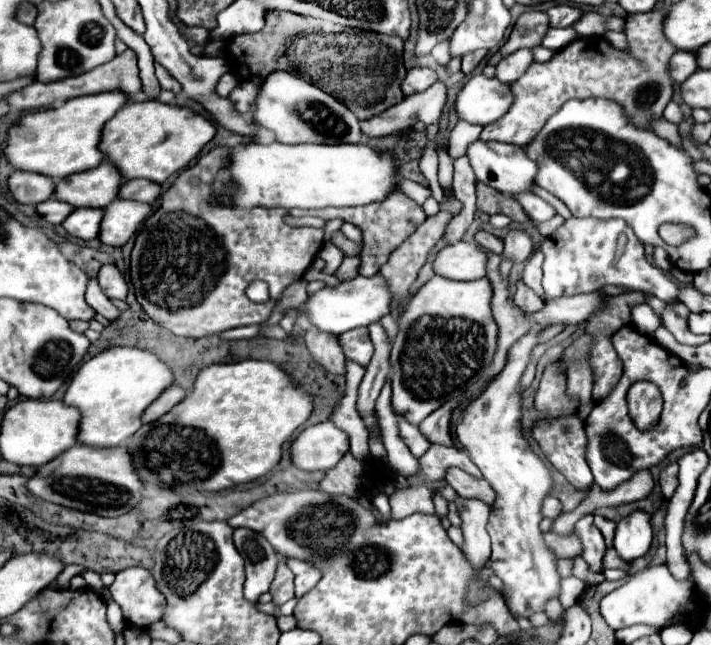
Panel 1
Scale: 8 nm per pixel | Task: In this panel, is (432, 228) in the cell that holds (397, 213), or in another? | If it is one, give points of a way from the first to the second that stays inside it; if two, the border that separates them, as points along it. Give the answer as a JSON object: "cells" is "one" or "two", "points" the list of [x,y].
{"cells":"two","points":[[379,272],[382,265],[388,262],[390,255],[410,235],[413,235],[416,229],[428,218]]}

